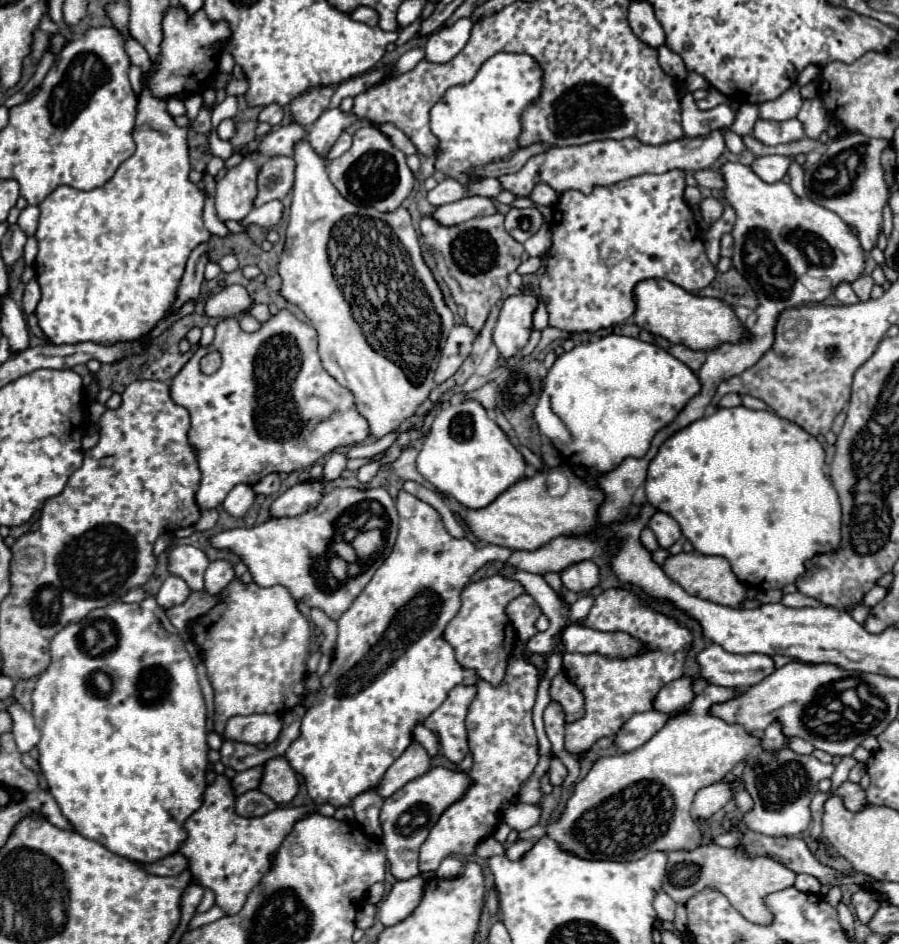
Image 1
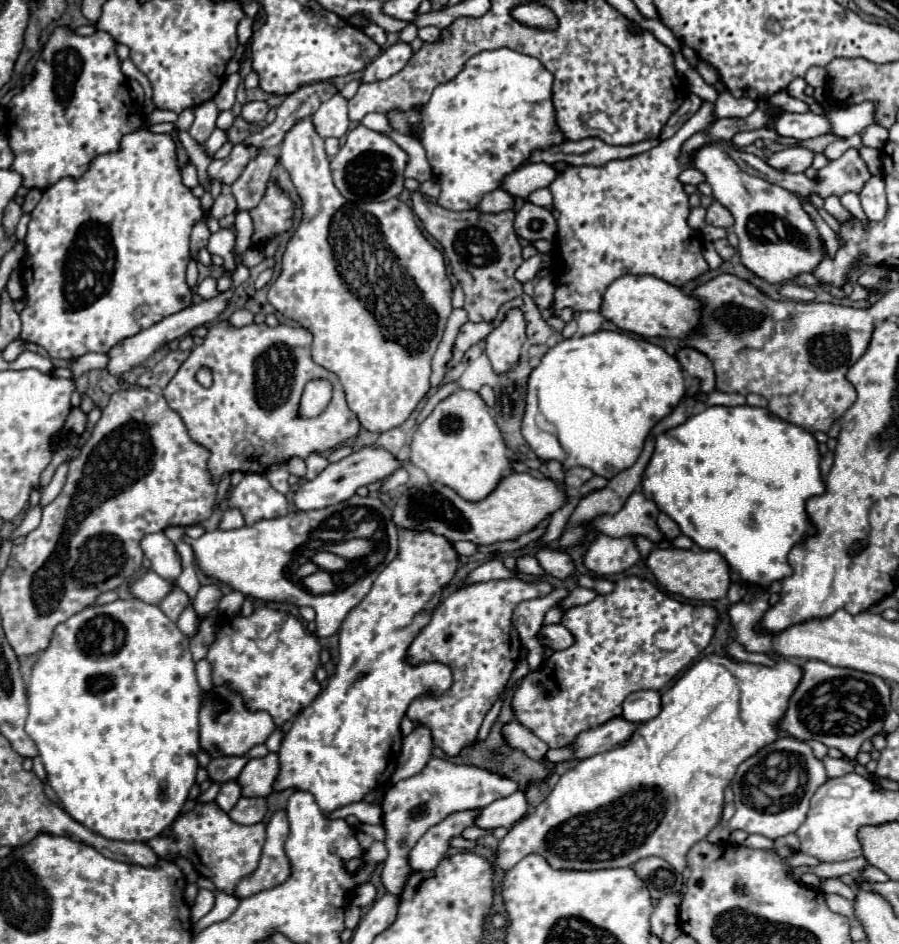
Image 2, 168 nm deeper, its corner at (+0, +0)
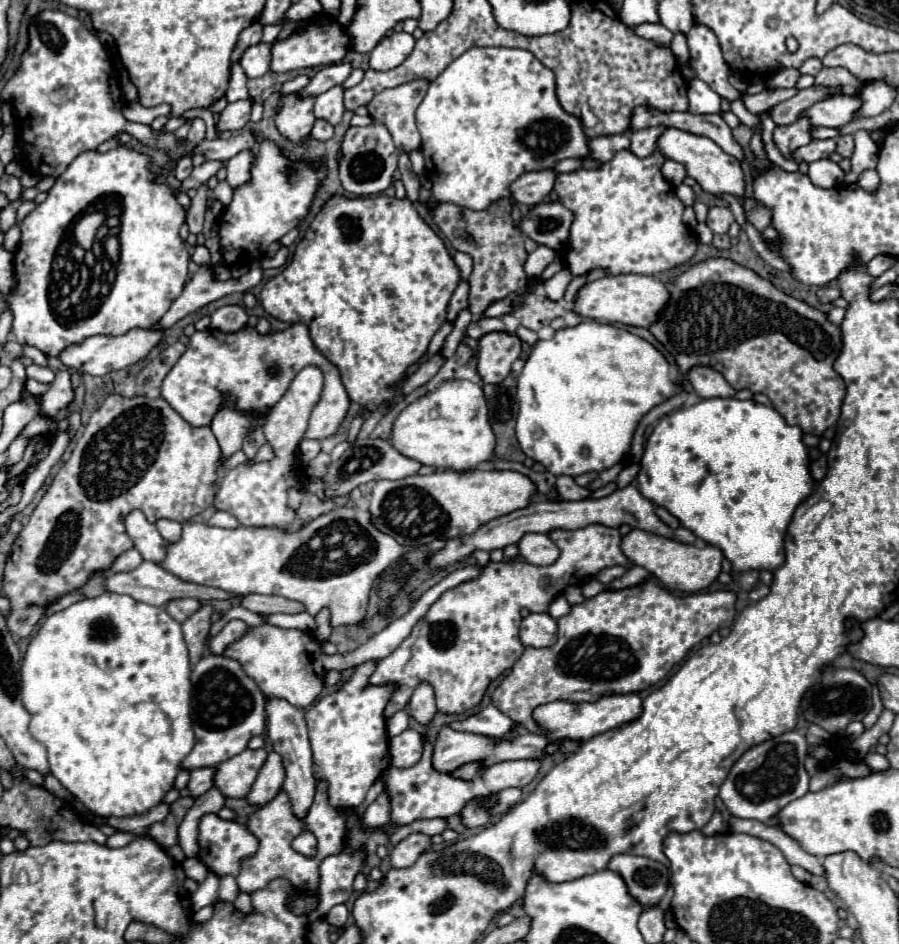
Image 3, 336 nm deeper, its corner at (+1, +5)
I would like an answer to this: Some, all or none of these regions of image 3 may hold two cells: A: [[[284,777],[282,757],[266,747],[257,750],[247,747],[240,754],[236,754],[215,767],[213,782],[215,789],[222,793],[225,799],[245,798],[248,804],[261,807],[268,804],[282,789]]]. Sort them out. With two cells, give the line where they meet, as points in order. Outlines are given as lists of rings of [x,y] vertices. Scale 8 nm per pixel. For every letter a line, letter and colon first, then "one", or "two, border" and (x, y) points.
A: two, border (268, 750), (265, 760), (257, 771), (257, 775), (245, 797)

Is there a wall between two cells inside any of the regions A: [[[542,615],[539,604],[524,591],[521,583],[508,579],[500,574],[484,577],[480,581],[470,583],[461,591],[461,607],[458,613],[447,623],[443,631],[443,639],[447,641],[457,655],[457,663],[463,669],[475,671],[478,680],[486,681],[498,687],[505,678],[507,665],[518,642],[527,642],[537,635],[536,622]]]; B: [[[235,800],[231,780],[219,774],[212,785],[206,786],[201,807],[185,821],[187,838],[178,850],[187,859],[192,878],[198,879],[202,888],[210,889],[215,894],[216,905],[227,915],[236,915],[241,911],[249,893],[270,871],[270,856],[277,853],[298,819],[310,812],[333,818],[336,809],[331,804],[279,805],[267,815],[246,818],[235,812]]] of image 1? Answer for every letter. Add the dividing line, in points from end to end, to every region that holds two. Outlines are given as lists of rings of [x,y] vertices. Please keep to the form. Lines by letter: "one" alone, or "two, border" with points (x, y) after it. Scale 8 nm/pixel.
A: two, border (525, 592), (515, 597), (505, 607), (505, 612), (519, 640)
B: one

